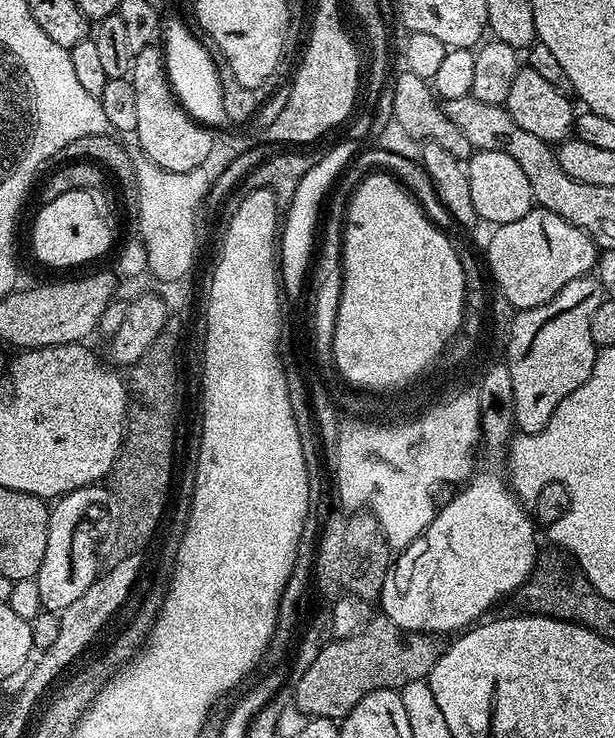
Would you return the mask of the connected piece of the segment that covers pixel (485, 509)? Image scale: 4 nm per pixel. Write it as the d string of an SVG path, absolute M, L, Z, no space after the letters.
M480 470L460 489L460 493L456 492L435 513L424 533L395 557L384 579L378 597L378 605L384 611L381 612L383 619L394 622L394 626L403 628L405 632L456 634L475 625L488 614L483 612L490 611L503 596L510 595L515 588L516 591L523 589L538 563L536 528L524 509L527 507L512 491L505 477L503 480L496 472Z

